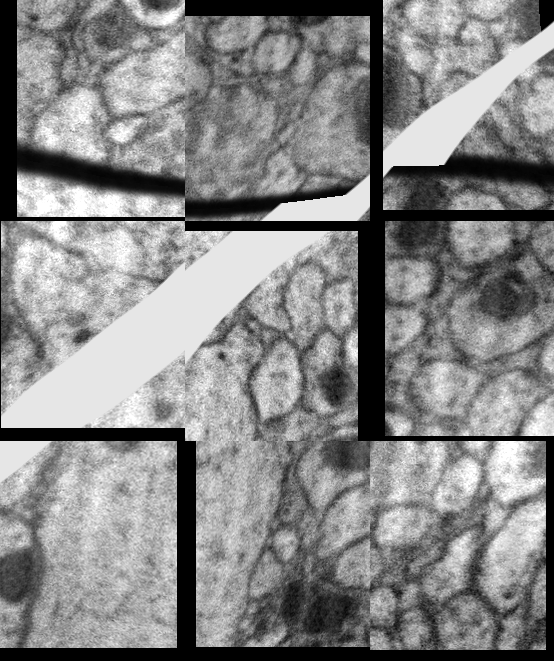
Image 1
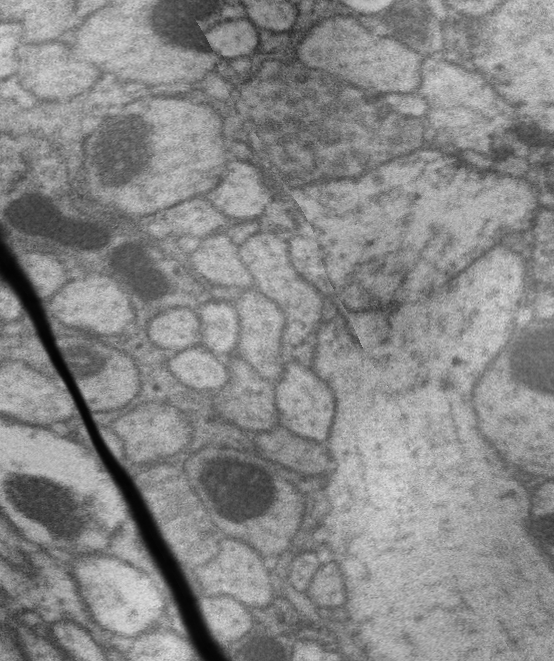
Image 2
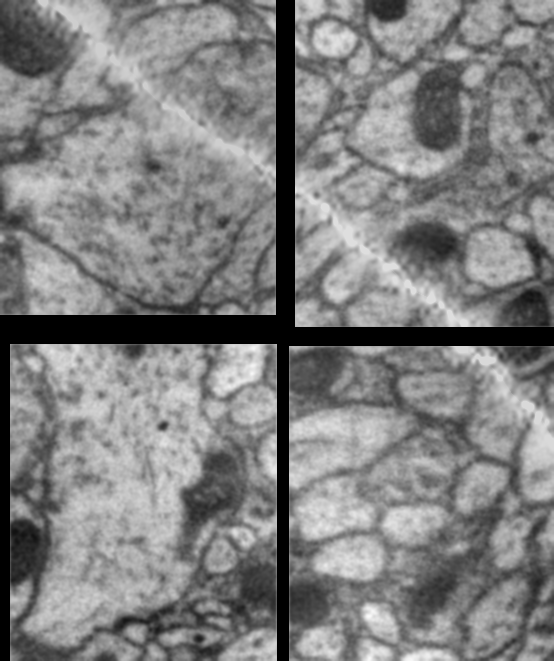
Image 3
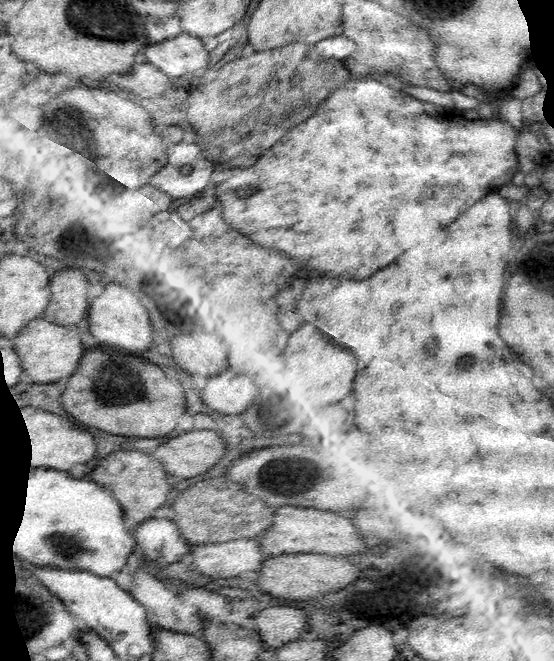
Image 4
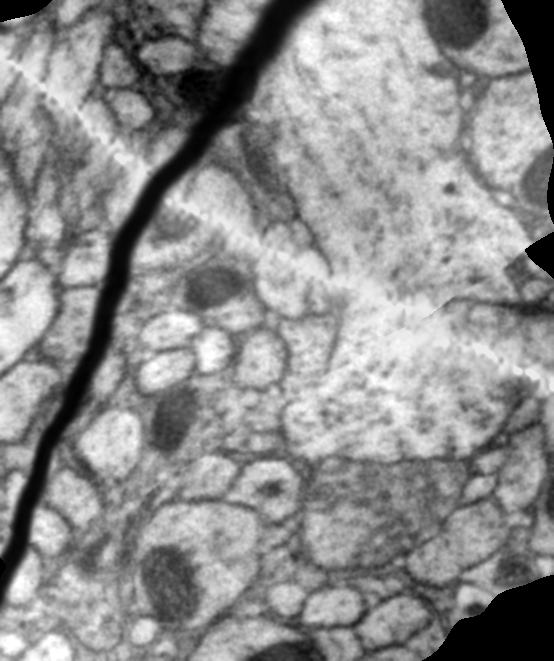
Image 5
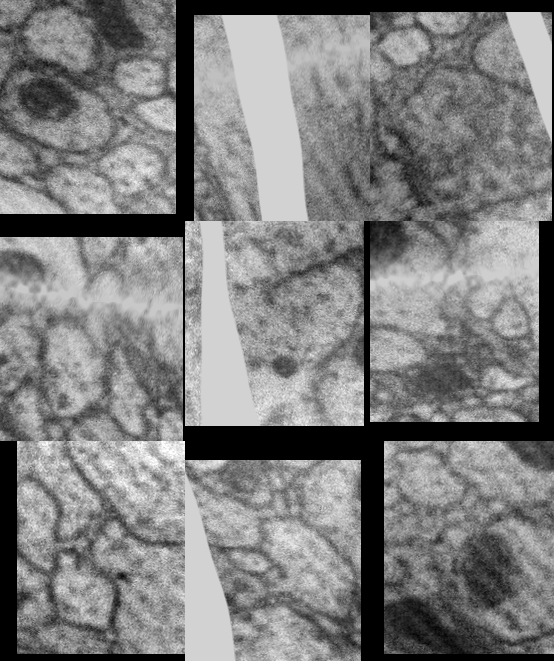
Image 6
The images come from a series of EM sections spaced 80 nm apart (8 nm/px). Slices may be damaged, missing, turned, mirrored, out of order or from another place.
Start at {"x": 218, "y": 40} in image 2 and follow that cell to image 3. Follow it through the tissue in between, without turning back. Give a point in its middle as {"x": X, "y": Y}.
{"x": 334, "y": 40}

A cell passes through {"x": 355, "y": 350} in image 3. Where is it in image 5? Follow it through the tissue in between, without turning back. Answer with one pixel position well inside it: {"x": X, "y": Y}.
{"x": 171, "y": 329}

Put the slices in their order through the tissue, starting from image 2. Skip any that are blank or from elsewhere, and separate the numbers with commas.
2, 6, 1, 4, 5, 3

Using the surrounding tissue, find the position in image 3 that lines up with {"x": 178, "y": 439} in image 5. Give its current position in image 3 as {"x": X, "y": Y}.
{"x": 423, "y": 227}

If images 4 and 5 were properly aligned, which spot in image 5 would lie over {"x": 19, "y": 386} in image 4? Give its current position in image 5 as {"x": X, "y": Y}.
{"x": 24, "y": 460}

